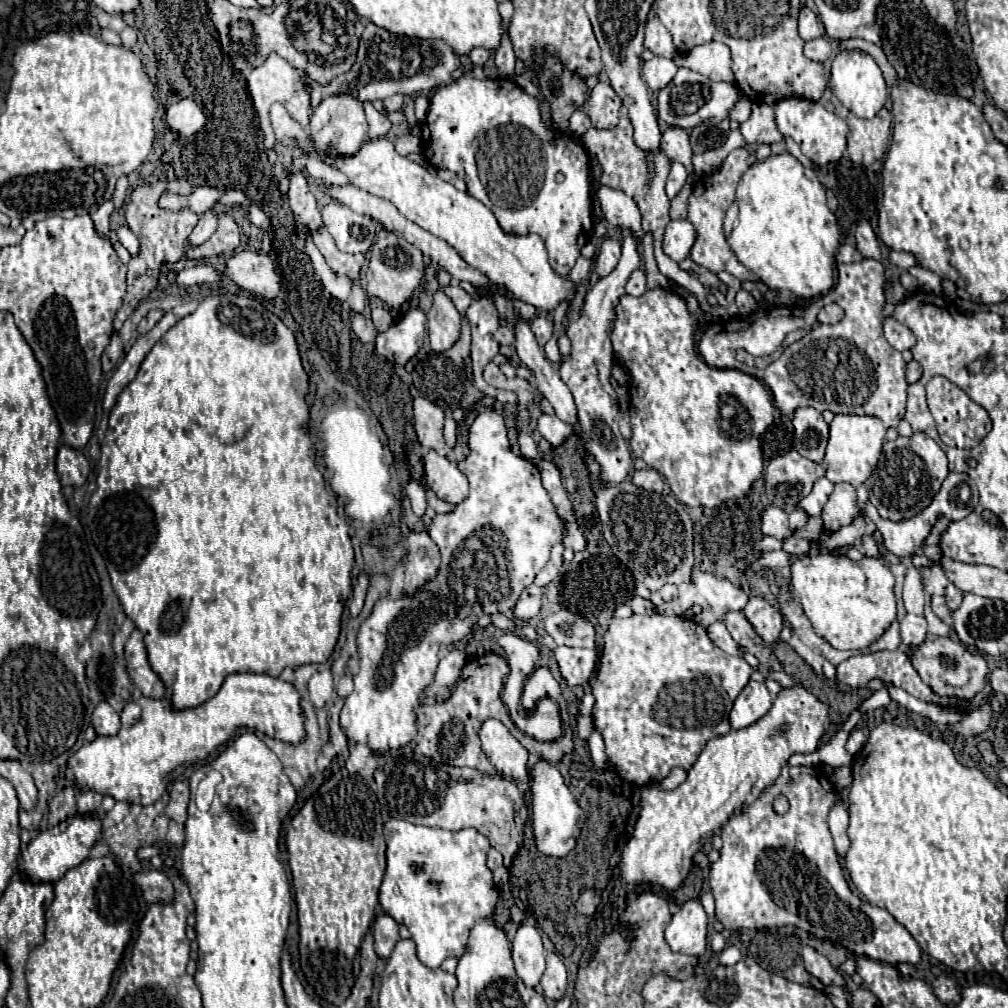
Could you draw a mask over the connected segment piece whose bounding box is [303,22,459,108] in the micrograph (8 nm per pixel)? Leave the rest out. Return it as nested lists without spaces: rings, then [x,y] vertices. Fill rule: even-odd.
[[[367,22],[359,38],[357,60],[347,74],[333,78],[329,84],[319,84],[305,76],[303,84],[307,84],[311,92],[311,108],[317,108],[323,98],[335,94],[349,94],[355,96],[359,102],[375,102],[385,100],[393,94],[429,94],[433,88],[453,82],[453,72],[457,68],[459,56],[443,40],[417,40],[409,36],[399,36]]]

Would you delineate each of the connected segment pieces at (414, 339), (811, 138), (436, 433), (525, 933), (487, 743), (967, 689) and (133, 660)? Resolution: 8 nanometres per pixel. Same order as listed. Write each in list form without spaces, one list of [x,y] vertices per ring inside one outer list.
[[[409,308],[405,316],[393,324],[387,332],[377,336],[377,352],[389,362],[407,364],[411,356],[419,352],[425,338],[425,312],[421,308]]]
[[[791,96],[791,98],[783,98],[779,102],[773,104],[775,108],[775,122],[777,128],[783,136],[791,136],[799,146],[801,152],[819,166],[825,166],[829,162],[835,162],[843,156],[845,148],[847,148],[847,134],[849,128],[847,124],[835,116],[833,112],[827,112],[819,102],[811,102],[799,96]]]
[[[415,398],[415,432],[421,446],[447,456],[449,446],[443,440],[443,410],[425,398]]]
[[[521,924],[513,936],[513,964],[517,976],[531,988],[535,988],[545,972],[545,948],[541,934],[531,924]]]
[[[485,720],[479,730],[483,752],[489,762],[507,778],[519,782],[531,782],[531,774],[527,768],[529,752],[511,736],[511,732],[499,720]]]
[[[929,638],[925,640],[921,646],[917,646],[913,650],[913,658],[911,658],[915,670],[919,672],[921,680],[931,686],[931,690],[939,696],[955,696],[961,700],[971,700],[973,696],[977,696],[987,682],[987,674],[989,674],[989,666],[985,662],[983,656],[979,654],[971,654],[961,642],[951,640],[951,638]]]
[[[133,630],[133,634],[129,636],[125,644],[125,668],[135,688],[139,688],[143,696],[151,696],[155,700],[165,698],[165,686],[147,662],[143,634],[139,630]]]

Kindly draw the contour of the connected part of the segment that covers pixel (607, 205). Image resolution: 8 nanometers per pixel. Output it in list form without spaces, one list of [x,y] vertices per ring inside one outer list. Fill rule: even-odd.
[[[599,186],[597,188],[597,198],[601,202],[603,216],[607,218],[609,224],[619,226],[619,228],[627,228],[627,230],[635,232],[637,236],[645,234],[641,230],[639,208],[625,192],[619,192],[619,190],[609,188],[609,186]]]

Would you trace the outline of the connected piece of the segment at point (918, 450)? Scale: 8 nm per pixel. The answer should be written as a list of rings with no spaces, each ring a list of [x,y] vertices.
[[[915,432],[911,438],[899,436],[895,442],[883,444],[883,456],[873,472],[869,500],[873,500],[881,518],[893,522],[907,520],[931,504],[947,474],[947,456],[935,440],[923,432]]]

